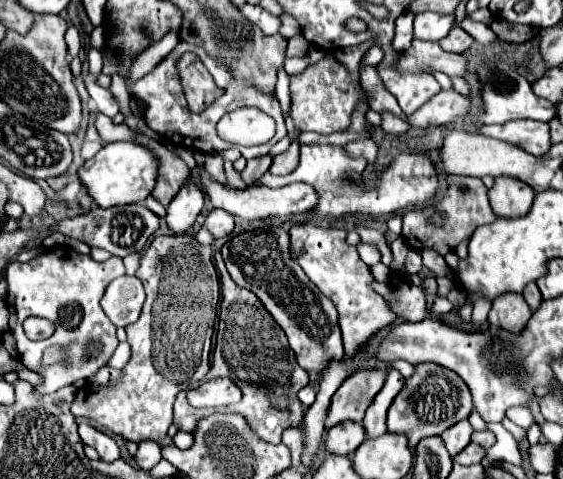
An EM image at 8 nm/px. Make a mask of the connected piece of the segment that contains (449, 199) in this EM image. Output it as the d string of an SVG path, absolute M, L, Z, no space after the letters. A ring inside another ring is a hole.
M447 175L447 189L445 189L445 193L443 193L443 197L439 199L437 205L403 213L403 231L401 231L401 235L403 235L405 243L412 249L435 249L439 255L447 255L449 251L455 251L455 247L459 243L463 243L471 235L471 231L475 231L475 227L491 223L495 219L497 219L497 215L489 207L489 199L487 199L487 187L479 177ZM433 211L443 211L447 215L447 223L439 229L425 221Z

